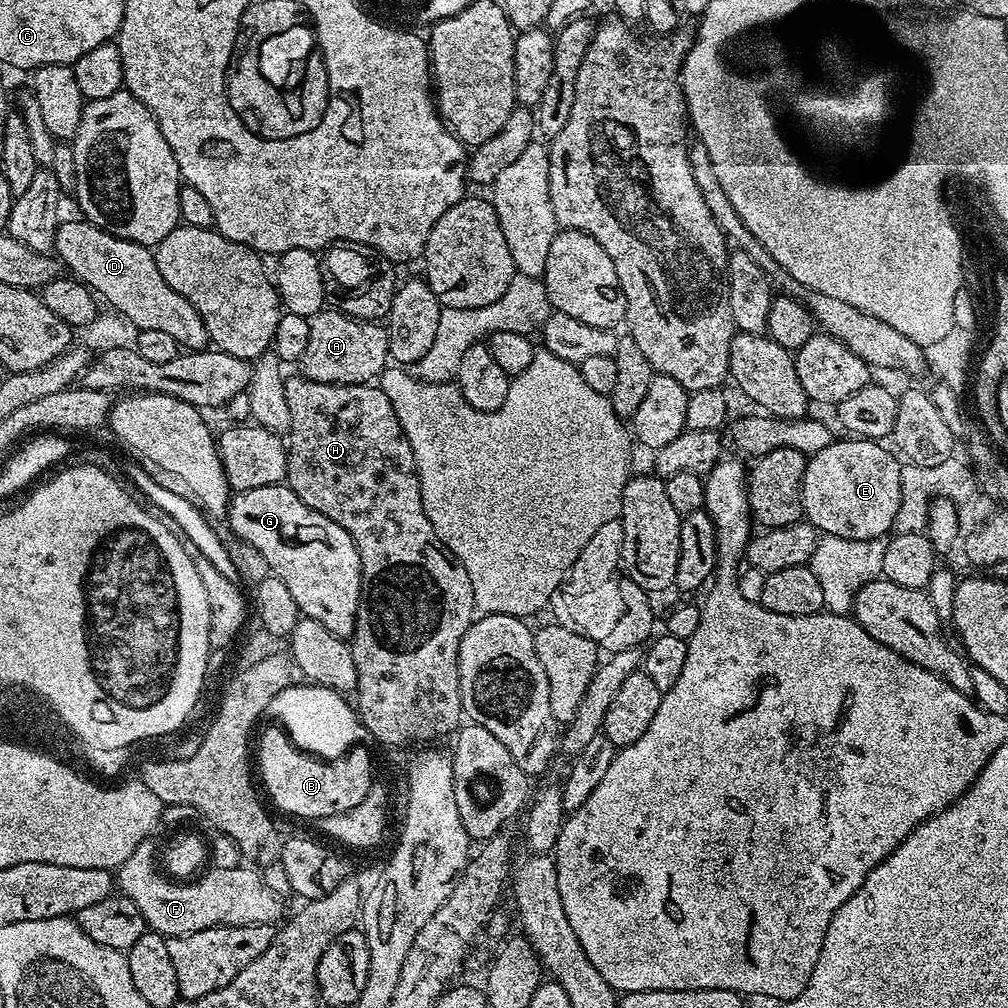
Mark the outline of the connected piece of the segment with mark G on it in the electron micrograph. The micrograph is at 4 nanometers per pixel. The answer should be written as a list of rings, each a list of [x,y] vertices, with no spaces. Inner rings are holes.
[[[281,482],[235,493],[228,501],[226,524],[237,541],[258,550],[266,558],[269,573],[286,582],[286,590],[290,590],[304,616],[314,618],[314,622],[322,622],[330,634],[351,637],[356,629],[356,611],[360,601],[360,555],[350,534],[346,534],[338,522],[330,522],[330,518],[326,518],[326,514],[318,514],[318,510],[310,510],[310,506],[306,506],[306,502],[302,502],[287,483]]]

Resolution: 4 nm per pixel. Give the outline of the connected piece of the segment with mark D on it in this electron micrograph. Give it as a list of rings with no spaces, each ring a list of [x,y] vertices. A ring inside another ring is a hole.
[[[82,218],[61,221],[56,228],[53,251],[80,283],[87,285],[113,307],[115,313],[134,323],[138,330],[159,330],[172,335],[185,351],[203,351],[209,343],[201,313],[192,303],[171,290],[158,271],[155,253],[144,244],[120,239]]]

